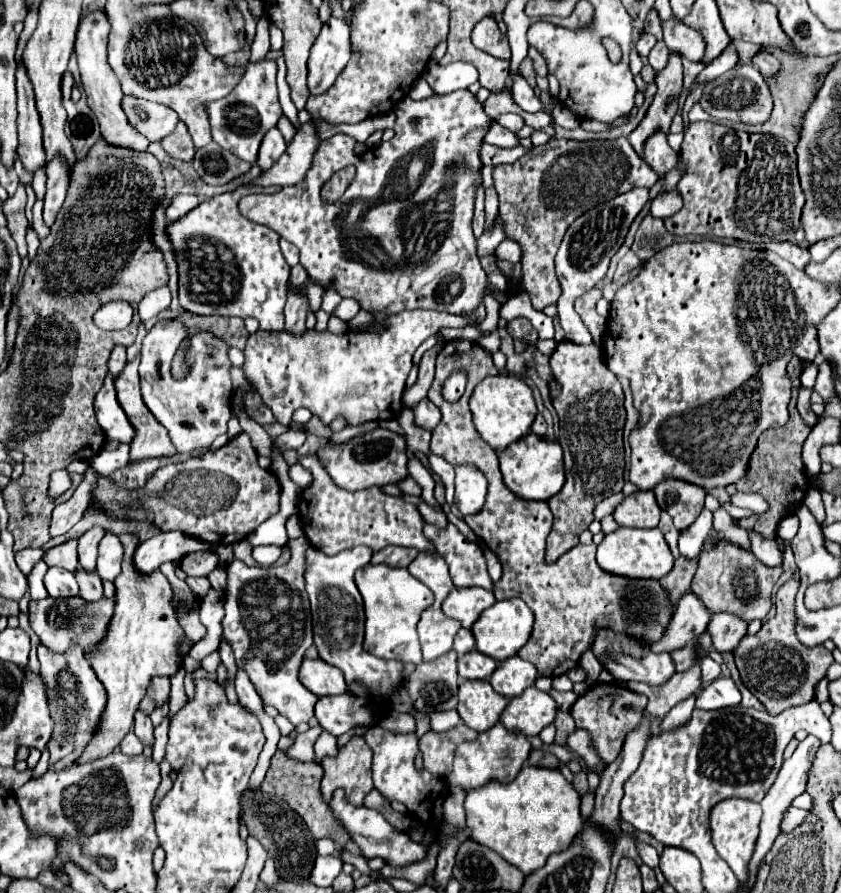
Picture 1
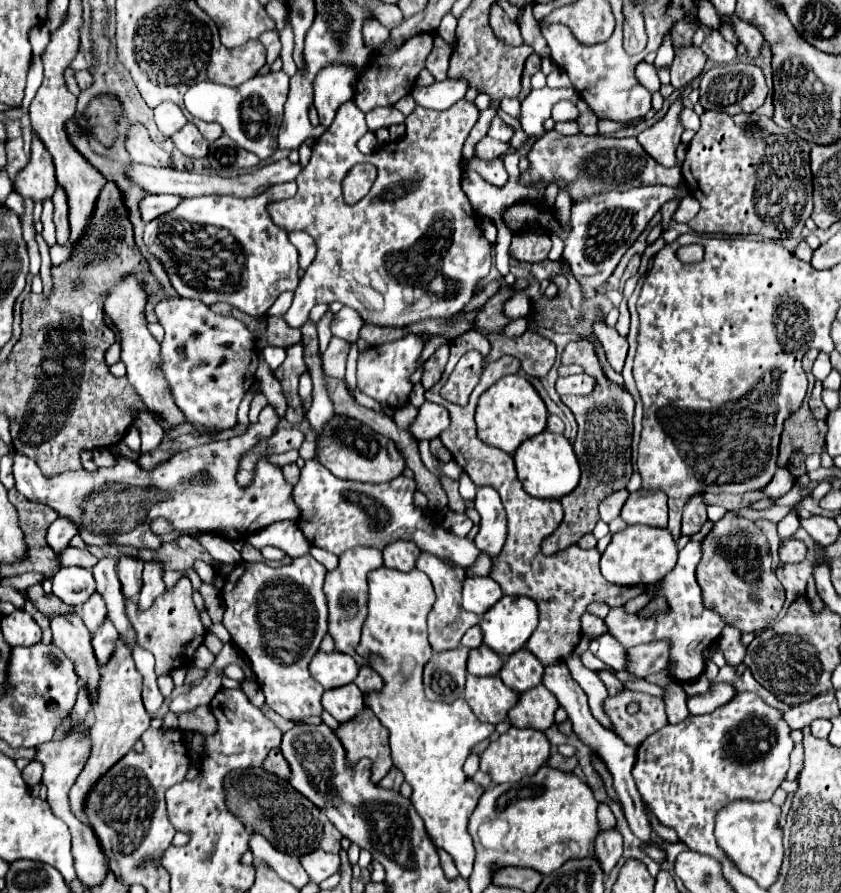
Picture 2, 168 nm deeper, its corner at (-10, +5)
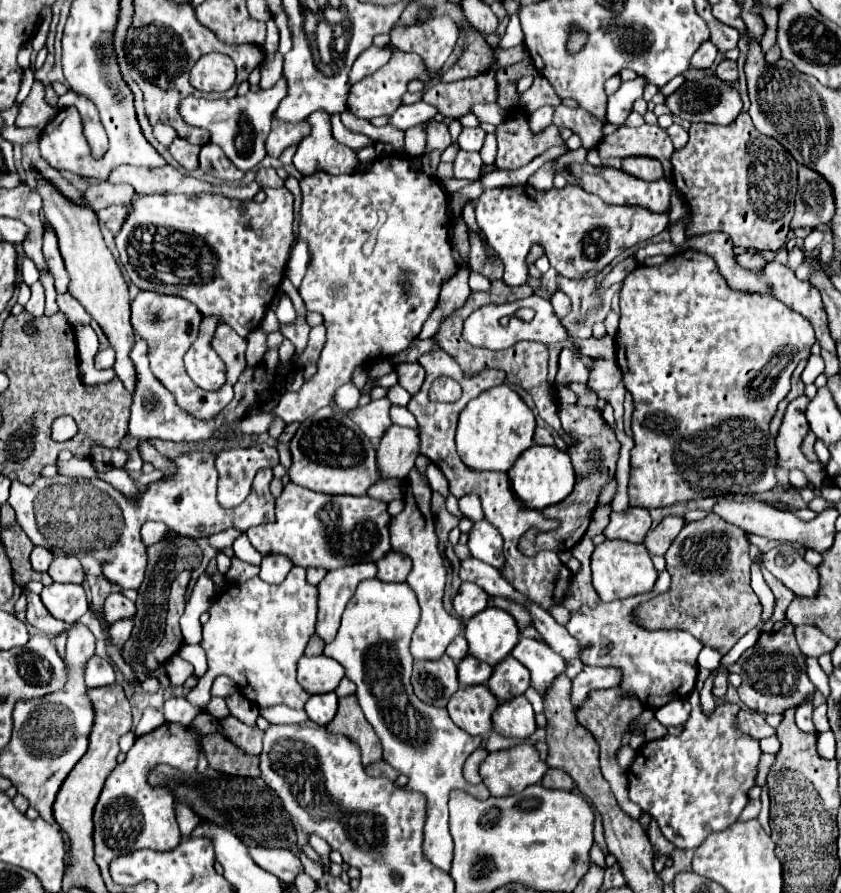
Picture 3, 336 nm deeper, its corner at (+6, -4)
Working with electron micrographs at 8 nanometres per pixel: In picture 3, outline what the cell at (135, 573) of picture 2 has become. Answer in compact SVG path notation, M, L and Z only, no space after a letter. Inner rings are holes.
M112 592L104 602L104 616L110 624L114 624L116 620L122 620L122 618L134 616L134 612L136 612L134 602L130 602L122 592Z

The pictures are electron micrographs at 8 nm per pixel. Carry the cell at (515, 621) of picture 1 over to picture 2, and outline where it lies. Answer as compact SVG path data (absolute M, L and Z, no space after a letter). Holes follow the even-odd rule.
M502 597L482 615L484 643L498 655L508 657L522 649L536 629L538 609L530 597Z

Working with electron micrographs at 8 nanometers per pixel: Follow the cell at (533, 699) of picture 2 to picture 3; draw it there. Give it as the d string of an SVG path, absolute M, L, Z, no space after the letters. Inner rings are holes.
M516 696L508 702L502 702L492 714L492 728L508 738L528 738L536 730L534 710L526 696Z

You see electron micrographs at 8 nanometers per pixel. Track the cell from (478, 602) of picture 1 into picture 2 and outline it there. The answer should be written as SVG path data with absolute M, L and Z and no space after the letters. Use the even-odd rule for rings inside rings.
M470 575L464 581L464 609L472 611L476 615L484 615L504 593L500 585L492 577L480 577L480 575Z

